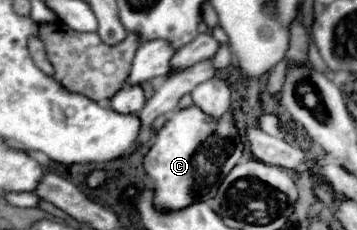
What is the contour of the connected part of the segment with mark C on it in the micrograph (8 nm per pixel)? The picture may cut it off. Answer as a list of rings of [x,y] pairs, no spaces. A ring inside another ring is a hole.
[[[198,107],[176,111],[156,133],[156,143],[144,157],[144,169],[154,187],[154,205],[174,211],[202,199],[240,161],[242,151],[244,147],[238,147],[238,129],[228,115],[214,121]]]

